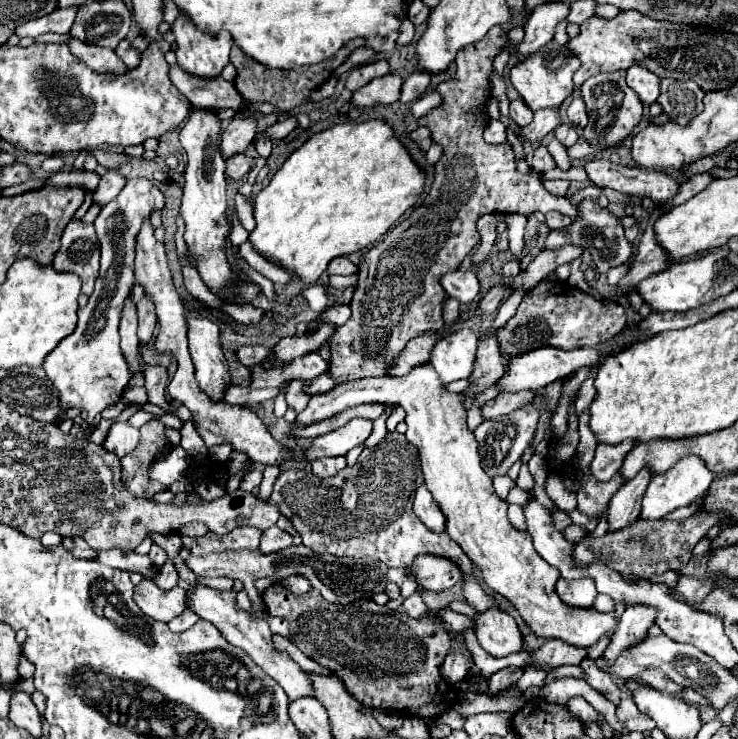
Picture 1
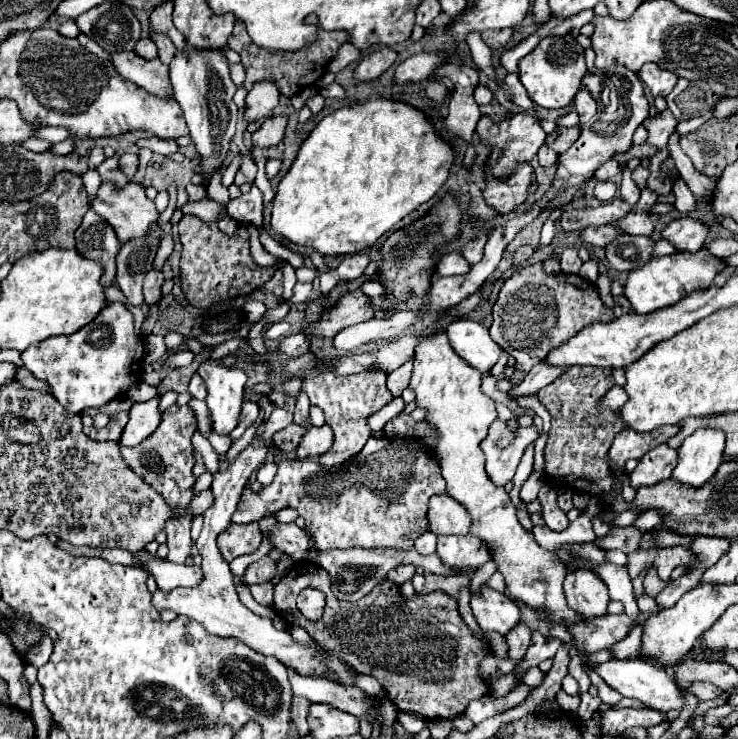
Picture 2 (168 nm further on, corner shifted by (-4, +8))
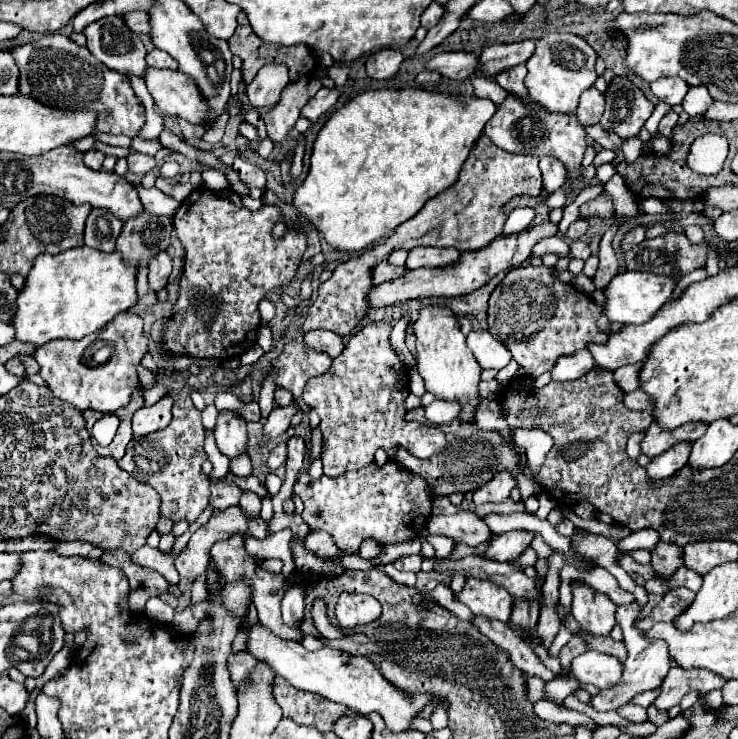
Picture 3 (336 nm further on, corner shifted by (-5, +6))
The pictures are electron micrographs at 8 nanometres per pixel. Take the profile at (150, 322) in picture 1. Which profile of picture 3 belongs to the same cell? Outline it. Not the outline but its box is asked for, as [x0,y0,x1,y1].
[148,252,172,292]

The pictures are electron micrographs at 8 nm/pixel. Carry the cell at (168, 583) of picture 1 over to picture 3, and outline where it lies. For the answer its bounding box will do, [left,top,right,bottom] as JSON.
[118,398,210,522]

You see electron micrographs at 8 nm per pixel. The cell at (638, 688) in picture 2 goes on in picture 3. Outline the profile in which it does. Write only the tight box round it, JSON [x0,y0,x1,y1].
[570,650,622,690]

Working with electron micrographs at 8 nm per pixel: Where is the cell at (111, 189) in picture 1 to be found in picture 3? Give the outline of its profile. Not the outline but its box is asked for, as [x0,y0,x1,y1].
[128,152,156,176]

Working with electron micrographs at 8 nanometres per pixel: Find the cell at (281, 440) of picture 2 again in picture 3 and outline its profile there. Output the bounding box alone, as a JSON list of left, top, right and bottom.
[266,444,286,472]

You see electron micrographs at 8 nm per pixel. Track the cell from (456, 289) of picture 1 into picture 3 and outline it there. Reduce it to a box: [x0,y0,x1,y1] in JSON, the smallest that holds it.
[406,246,460,270]

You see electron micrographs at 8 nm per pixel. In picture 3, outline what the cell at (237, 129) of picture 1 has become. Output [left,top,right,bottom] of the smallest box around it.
[248,64,290,108]

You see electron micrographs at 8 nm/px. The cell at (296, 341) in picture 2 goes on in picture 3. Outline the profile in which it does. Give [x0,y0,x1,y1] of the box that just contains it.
[306,330,344,358]

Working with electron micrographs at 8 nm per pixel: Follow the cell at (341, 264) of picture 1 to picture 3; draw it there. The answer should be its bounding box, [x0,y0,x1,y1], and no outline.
[374,262,408,284]

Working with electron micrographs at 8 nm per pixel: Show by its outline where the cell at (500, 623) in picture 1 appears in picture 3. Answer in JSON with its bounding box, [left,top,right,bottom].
[454,576,512,622]

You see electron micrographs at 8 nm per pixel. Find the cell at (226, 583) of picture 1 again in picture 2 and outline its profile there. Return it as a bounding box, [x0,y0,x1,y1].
[245,556,277,584]

